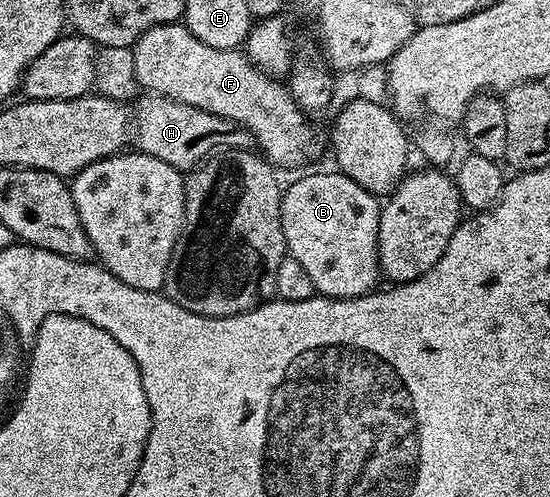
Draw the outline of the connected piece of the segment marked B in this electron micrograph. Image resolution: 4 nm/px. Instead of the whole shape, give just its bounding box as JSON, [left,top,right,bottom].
[280,169,382,299]

